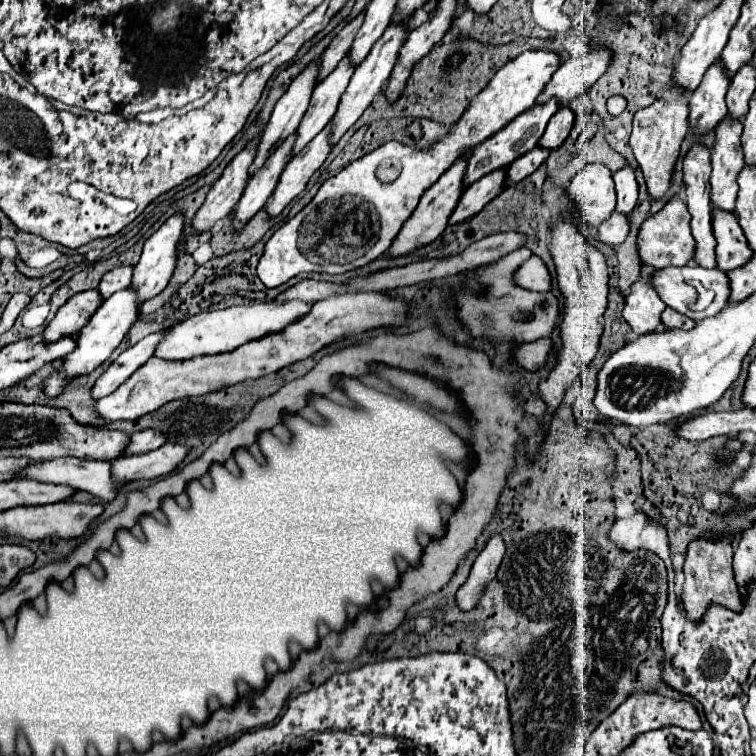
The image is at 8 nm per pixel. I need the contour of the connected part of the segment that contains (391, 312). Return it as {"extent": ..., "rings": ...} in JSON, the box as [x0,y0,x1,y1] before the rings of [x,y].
{"extent":[96,292,406,420],"rings":[[[366,292],[356,296],[328,298],[316,302],[312,310],[286,326],[282,332],[266,334],[258,340],[250,340],[230,352],[222,354],[204,354],[190,360],[164,360],[150,358],[142,368],[138,368],[122,386],[118,386],[110,396],[104,396],[96,402],[96,412],[104,420],[134,420],[142,414],[158,410],[162,404],[186,396],[202,396],[214,390],[234,386],[244,380],[256,380],[270,372],[278,372],[290,362],[312,356],[326,344],[340,342],[346,336],[360,334],[376,326],[400,326],[404,322],[406,304],[382,296],[380,292]]]}

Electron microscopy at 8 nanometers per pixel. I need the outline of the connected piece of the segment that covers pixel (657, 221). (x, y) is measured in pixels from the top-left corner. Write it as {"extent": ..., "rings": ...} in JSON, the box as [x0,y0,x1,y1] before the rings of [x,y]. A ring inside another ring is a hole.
{"extent":[638,196,696,268],"rings":[[[674,196],[660,212],[650,216],[640,232],[638,232],[638,252],[644,264],[652,268],[666,268],[666,266],[684,266],[696,250],[696,240],[690,232],[690,214],[688,206],[680,196]]]}

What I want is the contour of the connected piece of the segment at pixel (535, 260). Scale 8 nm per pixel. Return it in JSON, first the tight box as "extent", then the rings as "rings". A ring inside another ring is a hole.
{"extent":[514,256,552,292],"rings":[[[532,256],[530,260],[526,260],[516,270],[514,278],[526,290],[534,290],[534,292],[550,292],[552,290],[552,276],[550,276],[544,260],[538,256]]]}

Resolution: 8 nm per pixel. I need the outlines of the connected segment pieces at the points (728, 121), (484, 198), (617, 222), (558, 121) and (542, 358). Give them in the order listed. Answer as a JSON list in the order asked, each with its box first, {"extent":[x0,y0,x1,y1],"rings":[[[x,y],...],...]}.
[{"extent":[712,116,744,210],"rings":[[[726,116],[716,128],[716,142],[712,148],[712,204],[722,210],[734,210],[738,192],[736,176],[744,168],[742,154],[742,120]]]},{"extent":[450,168,506,224],"rings":[[[498,168],[486,176],[482,176],[480,180],[476,180],[472,186],[468,186],[464,190],[462,202],[456,206],[450,224],[454,222],[464,222],[466,218],[470,218],[470,214],[478,214],[478,210],[482,210],[482,206],[486,206],[486,202],[490,202],[492,198],[496,198],[506,184],[506,168]]]},{"extent":[596,212,630,246],"rings":[[[612,212],[608,222],[602,222],[596,230],[596,240],[608,244],[608,246],[618,246],[626,240],[630,232],[630,218],[626,214]]]},{"extent":[538,106,576,150],"rings":[[[570,106],[560,108],[560,110],[550,118],[550,122],[548,122],[548,126],[546,126],[546,132],[544,132],[544,136],[540,138],[538,144],[544,146],[544,148],[550,148],[550,150],[558,148],[558,146],[568,138],[570,130],[572,130],[572,126],[574,126],[574,118],[576,118],[576,114],[574,114],[574,110],[572,110]]]},{"extent":[516,338,552,370],"rings":[[[544,338],[544,340],[532,342],[532,344],[524,344],[516,352],[516,358],[526,370],[540,370],[548,362],[550,352],[552,352],[552,340]]]}]

